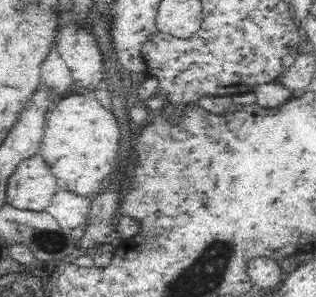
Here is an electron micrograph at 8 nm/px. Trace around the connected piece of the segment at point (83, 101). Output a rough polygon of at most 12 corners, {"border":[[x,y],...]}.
{"border":[[69,92],[40,155],[70,193],[126,157],[132,101]]}

